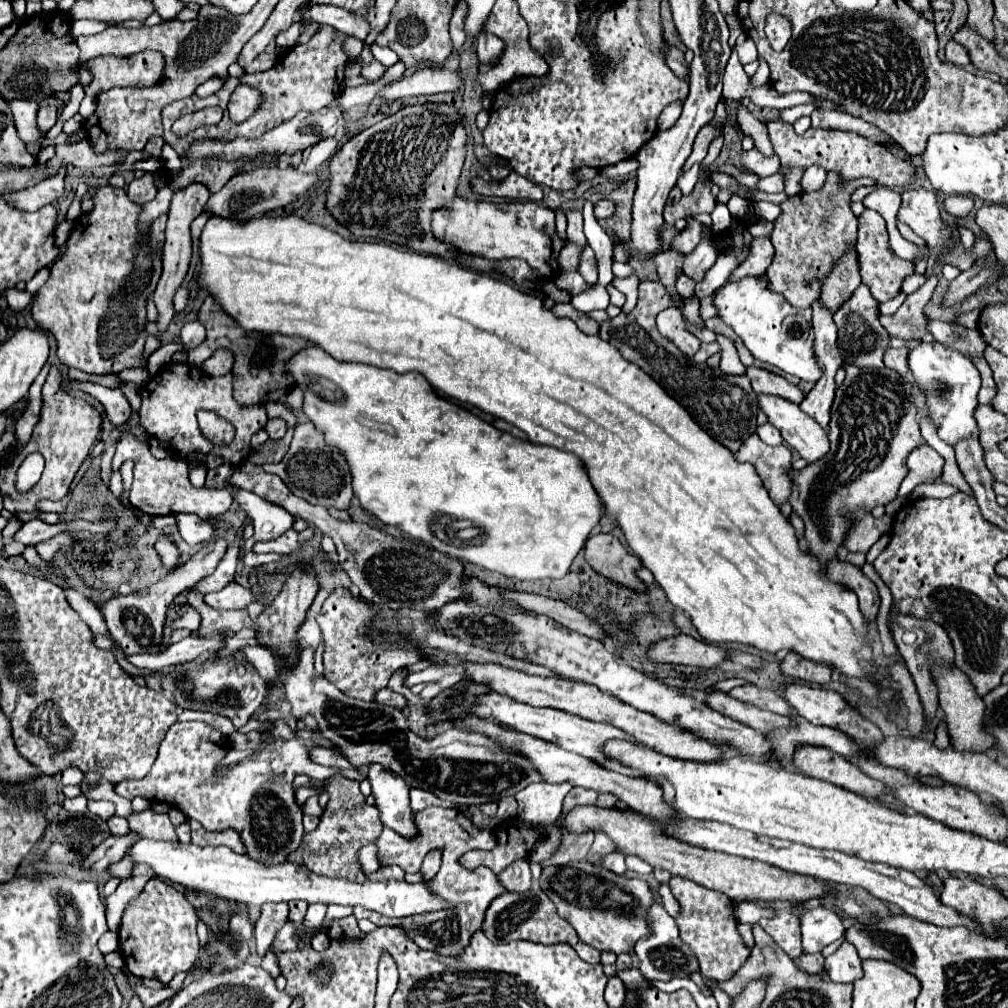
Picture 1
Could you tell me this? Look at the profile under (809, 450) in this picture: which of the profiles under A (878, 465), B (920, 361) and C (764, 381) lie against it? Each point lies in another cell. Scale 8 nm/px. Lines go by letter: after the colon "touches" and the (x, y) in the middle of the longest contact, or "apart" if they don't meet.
A: touches (826, 452)
B: apart
C: touches (780, 397)

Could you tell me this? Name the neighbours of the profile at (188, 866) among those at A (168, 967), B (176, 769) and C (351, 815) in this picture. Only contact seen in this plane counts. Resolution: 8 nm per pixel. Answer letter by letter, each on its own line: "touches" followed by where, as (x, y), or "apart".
A: touches (175, 884)
B: touches (264, 862)
C: touches (334, 877)

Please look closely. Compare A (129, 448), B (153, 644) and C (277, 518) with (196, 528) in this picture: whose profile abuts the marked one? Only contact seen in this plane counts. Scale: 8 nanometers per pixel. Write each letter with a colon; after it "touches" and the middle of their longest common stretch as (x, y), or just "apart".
A: touches (192, 513)
B: touches (206, 542)
C: apart

